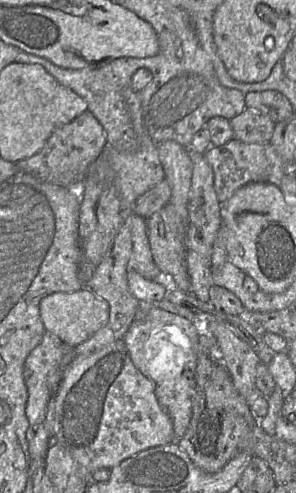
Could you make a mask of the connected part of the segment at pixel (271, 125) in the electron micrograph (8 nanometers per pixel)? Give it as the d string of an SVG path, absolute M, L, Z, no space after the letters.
M250 109L230 120L234 138L244 143L268 144L275 130L275 122L268 116Z

